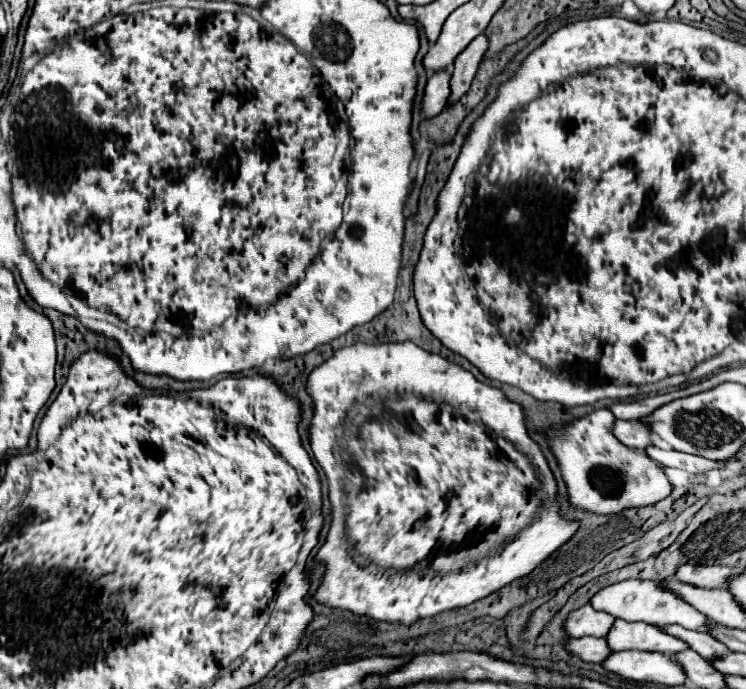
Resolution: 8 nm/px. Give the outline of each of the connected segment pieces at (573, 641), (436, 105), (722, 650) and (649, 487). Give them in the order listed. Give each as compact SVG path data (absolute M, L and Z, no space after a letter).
M570 638L568 640L568 650L572 650L578 658L586 660L586 662L596 662L600 664L602 660L606 660L606 656L612 656L612 648L610 644L606 644L604 638Z
M438 70L428 78L426 90L424 90L424 102L422 112L426 118L440 114L450 100L450 70Z
M676 624L674 626L664 626L662 630L664 632L670 632L672 636L676 636L676 638L684 640L686 644L690 644L690 648L696 650L706 660L718 660L718 658L726 656L726 652L728 652L728 648L722 642L714 640L708 634L700 634L700 632L694 632L694 630L686 630L686 628L676 626Z
M594 410L592 414L574 420L564 430L548 434L552 452L560 462L560 470L568 486L570 502L596 514L618 514L624 508L650 506L670 496L674 490L662 464L650 460L644 450L626 448L626 444L614 436L614 422L616 416L610 410Z

